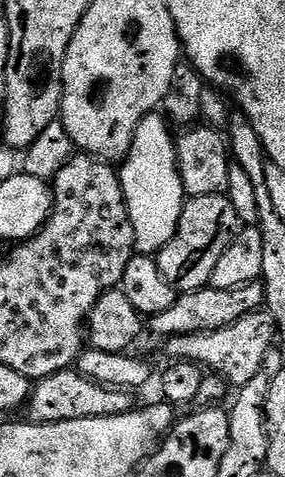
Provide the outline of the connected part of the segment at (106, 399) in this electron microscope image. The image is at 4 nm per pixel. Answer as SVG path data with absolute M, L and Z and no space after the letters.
M76 369L60 371L33 383L33 391L29 394L27 404L27 419L30 423L58 423L87 417L122 415L134 410L135 403L129 395L132 394L128 390L105 387L101 383L96 383L94 379L83 377Z

